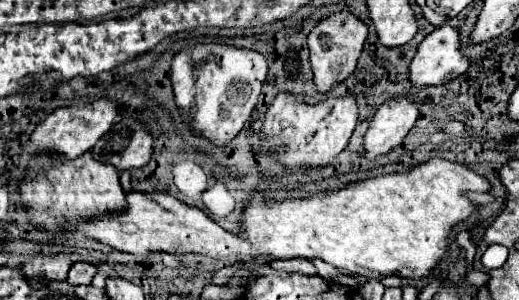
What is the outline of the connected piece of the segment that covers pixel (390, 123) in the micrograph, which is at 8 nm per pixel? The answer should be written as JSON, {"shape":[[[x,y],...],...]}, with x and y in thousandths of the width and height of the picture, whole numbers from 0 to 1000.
{"shape":[[[759,320],[736,347],[701,447],[705,527],[724,533],[775,480],[802,400],[805,353],[778,320]]]}

